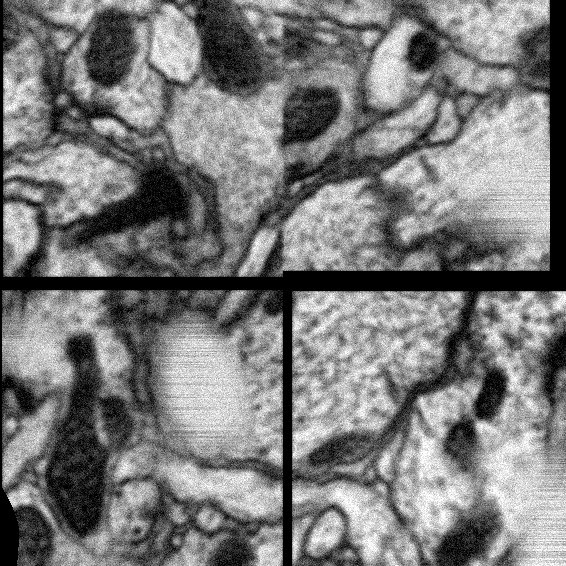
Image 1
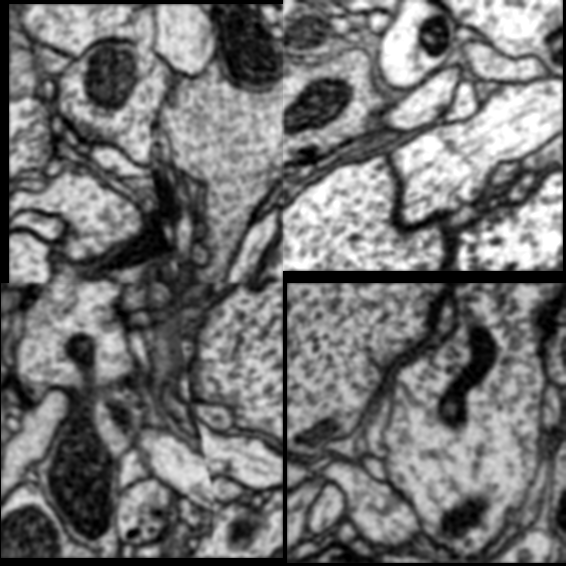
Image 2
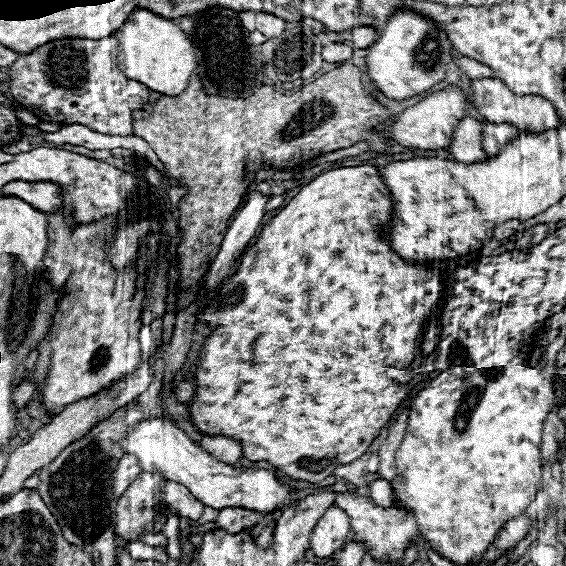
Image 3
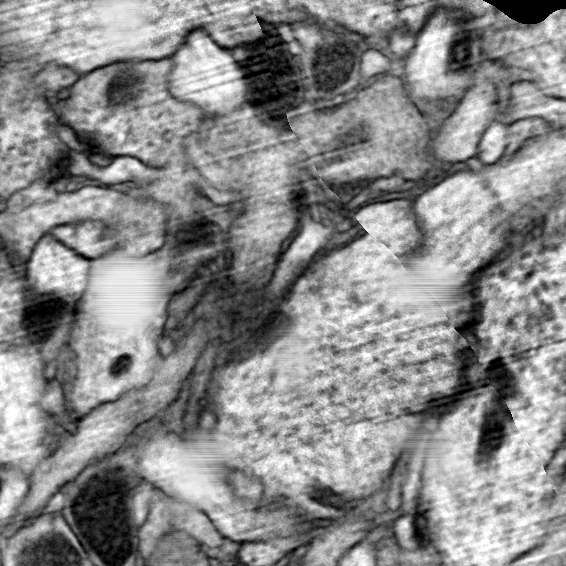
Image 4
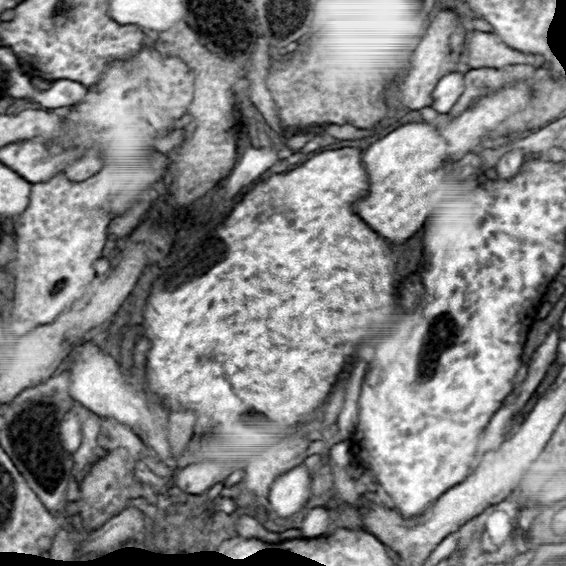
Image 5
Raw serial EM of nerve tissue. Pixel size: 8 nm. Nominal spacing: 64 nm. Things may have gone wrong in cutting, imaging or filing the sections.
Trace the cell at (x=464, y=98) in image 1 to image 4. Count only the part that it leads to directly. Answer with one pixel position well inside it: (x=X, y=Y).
(x=522, y=130)

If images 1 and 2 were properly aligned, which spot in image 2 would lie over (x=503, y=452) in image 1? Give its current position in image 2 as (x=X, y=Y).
(x=498, y=421)

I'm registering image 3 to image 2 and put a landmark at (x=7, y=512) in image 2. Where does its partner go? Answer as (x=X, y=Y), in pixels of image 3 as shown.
(x=2, y=512)

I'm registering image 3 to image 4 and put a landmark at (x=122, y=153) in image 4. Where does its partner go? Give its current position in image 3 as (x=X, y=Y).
(x=70, y=122)

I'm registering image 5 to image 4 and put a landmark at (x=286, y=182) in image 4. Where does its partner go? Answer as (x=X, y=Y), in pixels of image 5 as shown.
(x=227, y=108)

